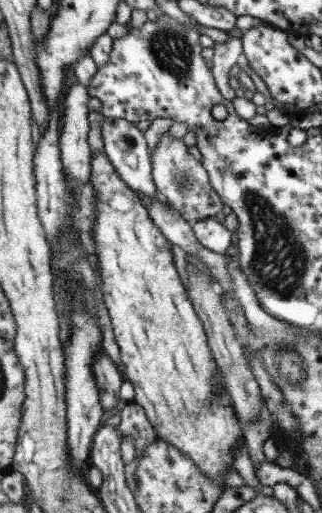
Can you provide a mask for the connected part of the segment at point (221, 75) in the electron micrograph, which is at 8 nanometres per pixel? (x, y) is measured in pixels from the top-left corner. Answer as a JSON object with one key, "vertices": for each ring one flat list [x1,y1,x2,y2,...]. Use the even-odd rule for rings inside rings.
{"vertices":[[229,36,224,43,215,42,212,62,212,74,216,86,226,100,237,97,235,89,229,86,229,77,236,67,239,55,243,53,242,38]]}

